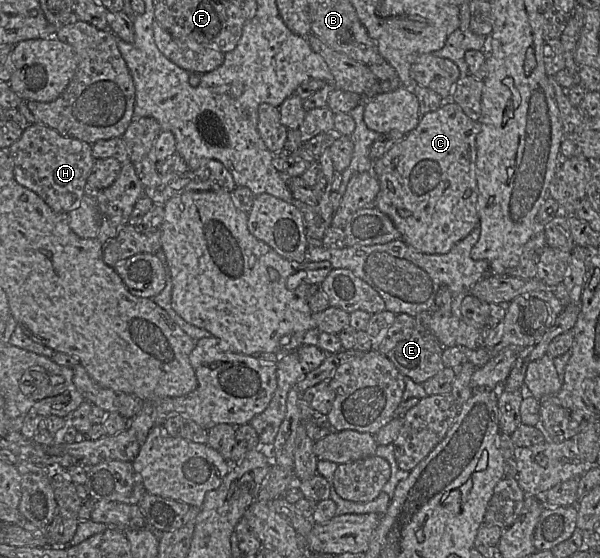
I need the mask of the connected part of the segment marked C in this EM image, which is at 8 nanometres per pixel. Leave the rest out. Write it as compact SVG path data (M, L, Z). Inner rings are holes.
M444 99L439 109L422 115L413 131L374 161L373 173L380 182L374 206L393 221L401 239L414 249L446 254L479 225L476 139L480 131L479 121L469 117L453 99Z

